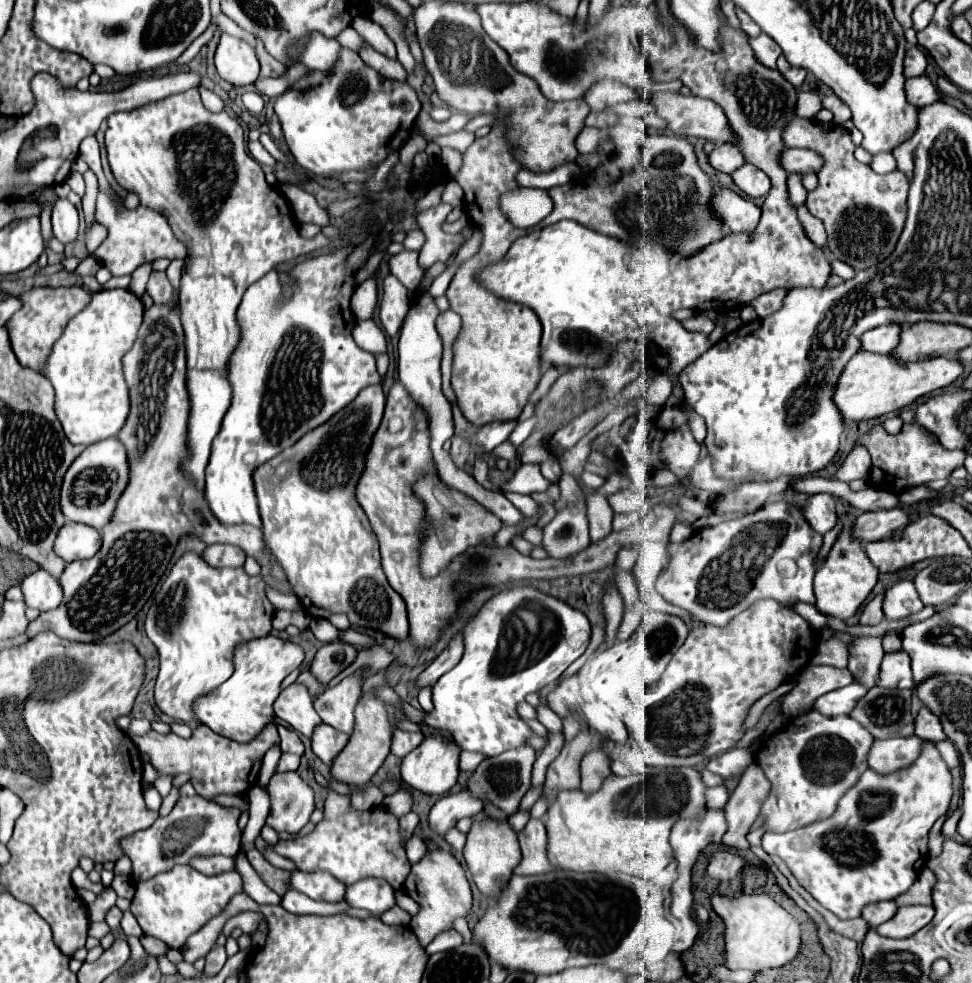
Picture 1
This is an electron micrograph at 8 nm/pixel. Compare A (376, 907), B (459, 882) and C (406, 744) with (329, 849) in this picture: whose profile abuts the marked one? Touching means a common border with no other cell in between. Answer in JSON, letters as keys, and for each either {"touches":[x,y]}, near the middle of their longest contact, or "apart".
{"A":{"touches":[374,878]},"B":{"touches":[406,877]},"C":"apart"}

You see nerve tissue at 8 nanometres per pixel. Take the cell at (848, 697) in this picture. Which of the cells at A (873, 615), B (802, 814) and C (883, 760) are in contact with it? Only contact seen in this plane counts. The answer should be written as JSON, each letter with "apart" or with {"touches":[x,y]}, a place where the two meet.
{"A":"apart","B":{"touches":[830,716]},"C":"apart"}

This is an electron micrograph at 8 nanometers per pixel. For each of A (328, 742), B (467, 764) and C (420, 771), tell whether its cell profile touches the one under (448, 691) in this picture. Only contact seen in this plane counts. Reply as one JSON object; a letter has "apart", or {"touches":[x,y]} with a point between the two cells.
{"A":"apart","B":{"touches":[474,752]},"C":{"touches":[456,745]}}

